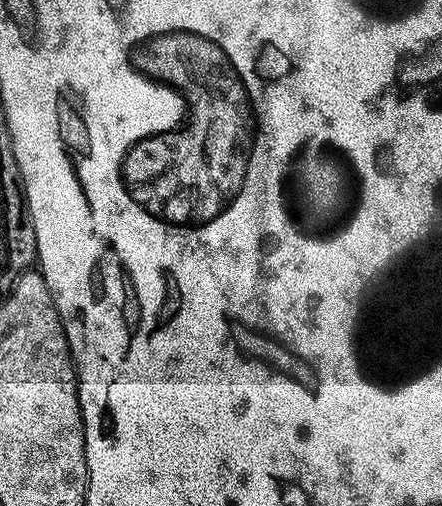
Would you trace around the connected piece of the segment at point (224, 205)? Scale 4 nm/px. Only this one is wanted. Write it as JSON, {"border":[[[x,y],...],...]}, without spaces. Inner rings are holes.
{"border":[[[163,28],[163,32],[147,32],[147,36],[131,40],[131,44],[127,44],[127,64],[131,64],[131,72],[143,76],[147,84],[175,92],[175,96],[181,98],[179,108],[183,108],[183,112],[179,112],[175,128],[167,128],[167,132],[159,132],[159,136],[135,140],[135,153],[126,156],[123,168],[119,168],[119,184],[123,184],[127,200],[131,200],[143,216],[151,216],[151,220],[159,220],[159,224],[167,224],[167,228],[199,232],[199,228],[215,224],[219,216],[227,216],[227,212],[239,204],[239,196],[243,196],[243,188],[247,188],[247,180],[251,180],[251,160],[255,160],[255,148],[259,148],[259,136],[263,136],[263,120],[259,120],[259,104],[255,104],[255,96],[251,96],[251,88],[247,88],[247,76],[239,72],[235,60],[227,60],[226,54],[219,51],[219,40],[215,40],[215,36],[203,36],[203,32],[191,32],[191,28]],[[226,72],[227,96],[210,96],[207,92],[218,90],[215,80]]]}

